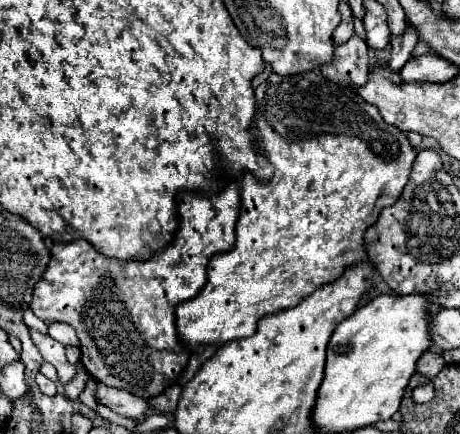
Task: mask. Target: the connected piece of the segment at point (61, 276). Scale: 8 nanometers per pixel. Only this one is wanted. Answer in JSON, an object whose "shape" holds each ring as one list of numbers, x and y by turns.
{"shape":[[227,179,215,195,185,191,177,195,179,227,173,241,153,253,149,259,115,259,99,253,87,239,53,241,51,261,33,289,31,309,47,325,59,321,77,331,81,339,81,363,91,377,107,387,127,389,139,397,159,395,187,365,189,351,179,343,175,333,175,305,195,297,207,281,209,257,229,251,235,243,235,223,239,217,239,181]]}

